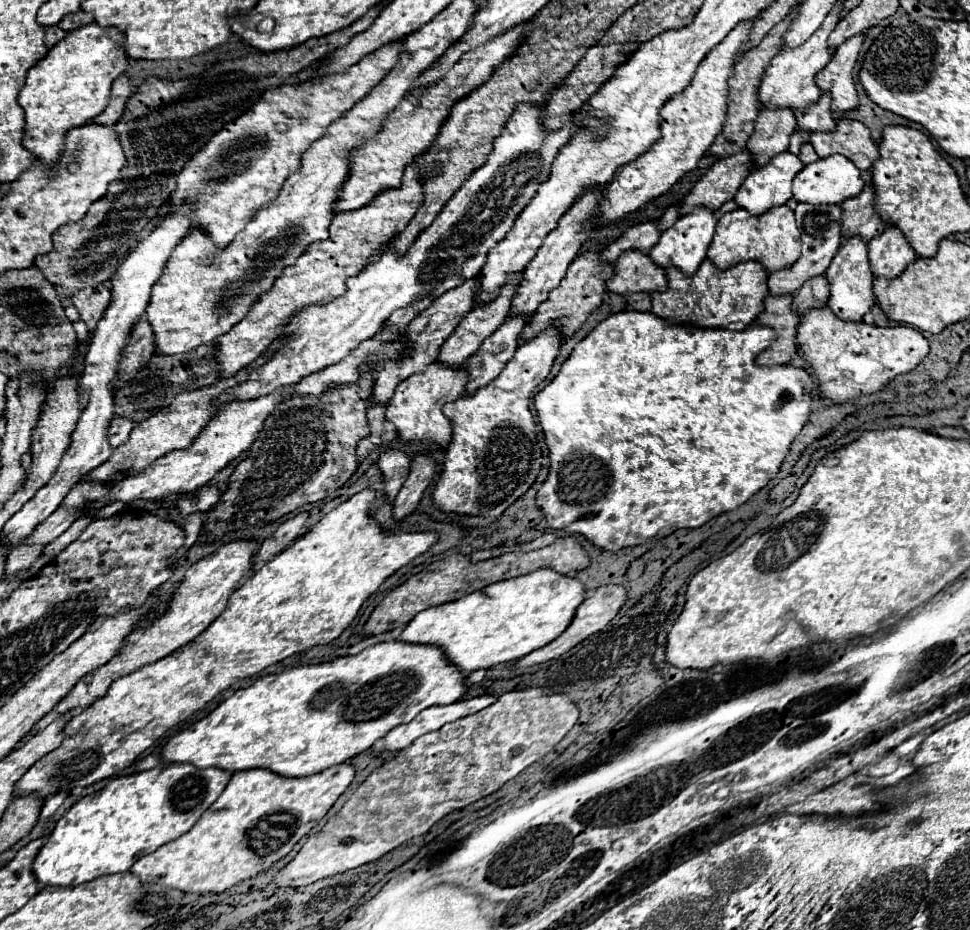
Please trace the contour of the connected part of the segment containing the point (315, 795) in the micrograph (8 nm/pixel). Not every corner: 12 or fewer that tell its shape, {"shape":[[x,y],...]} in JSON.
{"shape":[[235,772],[131,874],[221,894],[285,858],[353,778]]}

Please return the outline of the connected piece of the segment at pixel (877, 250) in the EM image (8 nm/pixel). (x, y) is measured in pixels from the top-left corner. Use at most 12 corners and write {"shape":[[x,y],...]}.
{"shape":[[901,230],[869,242],[875,278],[895,278],[915,258]]}

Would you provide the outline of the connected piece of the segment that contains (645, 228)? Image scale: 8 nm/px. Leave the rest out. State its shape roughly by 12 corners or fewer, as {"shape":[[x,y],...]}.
{"shape":[[657,222],[629,228],[603,250],[603,262],[615,262],[627,250],[649,254],[661,232]]}

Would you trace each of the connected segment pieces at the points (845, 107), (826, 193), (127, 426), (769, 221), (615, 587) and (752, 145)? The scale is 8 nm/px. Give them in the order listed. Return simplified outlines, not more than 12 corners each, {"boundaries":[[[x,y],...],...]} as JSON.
{"boundaries":[[[865,34],[841,44],[815,78],[833,96],[831,112],[855,110],[853,66]],[[833,154],[793,180],[797,202],[841,204],[859,196],[863,172]],[[115,418],[109,426],[109,444],[117,448],[129,438],[133,422]],[[789,206],[717,222],[707,258],[719,270],[745,260],[771,274],[799,260]],[[605,584],[587,598],[559,636],[515,662],[517,668],[563,656],[601,632],[627,602],[627,590]],[[789,108],[759,110],[747,142],[767,164],[789,148],[797,122]]]}

